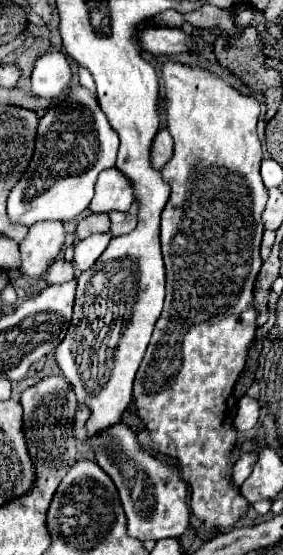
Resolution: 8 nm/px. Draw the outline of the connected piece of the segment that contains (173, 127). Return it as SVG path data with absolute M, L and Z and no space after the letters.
M168 62L162 68L162 76L166 82L166 114L168 114L168 130L174 138L174 156L172 160L164 166L162 176L170 184L172 194L170 200L162 212L162 254L164 254L164 266L166 266L166 302L164 310L154 326L152 340L148 344L148 350L144 354L144 360L138 368L136 380L134 380L134 404L138 410L140 420L144 422L150 442L152 442L152 452L162 454L162 456L172 456L176 458L176 466L186 480L190 492L192 492L192 514L200 518L206 526L208 532L220 532L222 528L232 528L242 514L248 512L250 504L244 500L238 492L238 488L232 484L232 450L236 444L236 430L234 430L234 414L236 414L236 398L232 396L234 384L240 376L240 372L246 366L248 358L248 348L254 342L256 336L256 316L258 312L254 310L252 296L254 296L254 282L256 276L262 268L262 258L260 258L260 240L264 232L262 224L262 212L266 204L266 186L262 184L260 178L260 162L262 162L262 146L256 134L256 124L258 124L258 114L260 114L260 104L252 96L244 96L232 86L228 86L224 80L220 80L216 74L192 66L182 66L176 62Z

